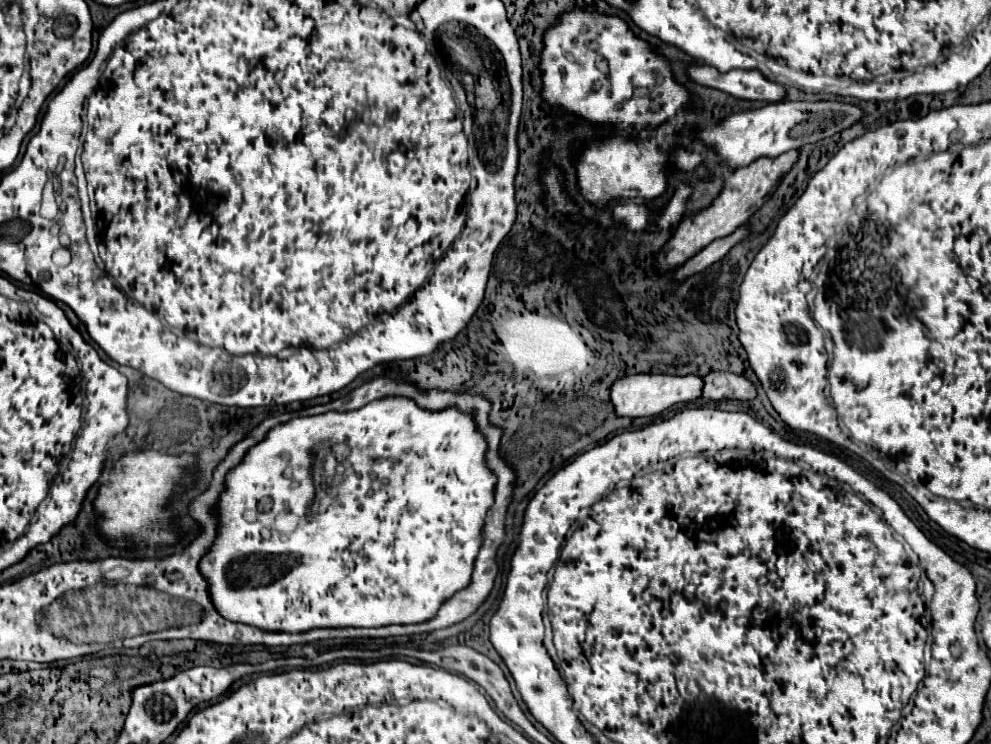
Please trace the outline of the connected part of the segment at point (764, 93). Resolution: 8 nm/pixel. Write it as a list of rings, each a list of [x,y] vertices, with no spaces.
[[[690,64],[686,70],[688,78],[710,88],[724,90],[736,98],[780,102],[784,98],[784,86],[766,80],[760,72],[750,70],[728,70],[720,72],[708,64]]]

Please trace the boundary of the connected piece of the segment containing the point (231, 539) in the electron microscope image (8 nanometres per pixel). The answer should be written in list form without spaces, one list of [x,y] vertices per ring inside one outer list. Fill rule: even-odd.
[[[388,396],[386,400],[376,400],[372,404],[366,404],[360,410],[352,410],[352,412],[326,412],[320,416],[296,418],[296,420],[276,426],[274,430],[268,432],[266,440],[256,444],[246,454],[242,464],[238,464],[226,476],[226,492],[222,494],[220,506],[218,506],[218,516],[220,516],[218,540],[212,544],[210,552],[200,560],[200,572],[210,584],[210,594],[212,594],[212,602],[214,602],[216,610],[232,622],[244,622],[244,624],[252,624],[252,626],[258,626],[262,630],[272,630],[272,632],[306,632],[310,628],[346,628],[346,626],[368,626],[370,628],[370,626],[388,626],[388,624],[414,624],[414,622],[432,618],[432,614],[444,600],[448,600],[456,590],[460,590],[468,584],[468,580],[470,580],[468,576],[472,574],[474,558],[482,544],[482,526],[484,526],[488,508],[492,506],[492,492],[494,492],[494,484],[496,484],[494,474],[484,464],[484,454],[486,454],[486,440],[484,440],[484,436],[478,434],[476,424],[472,422],[470,414],[462,414],[454,408],[446,410],[446,412],[428,412],[428,410],[422,410],[416,404],[412,404],[412,400],[400,398],[400,396]],[[322,440],[340,440],[340,442],[348,442],[352,446],[366,446],[366,452],[370,456],[354,454],[358,448],[352,448],[352,456],[356,456],[354,464],[352,464],[352,504],[350,506],[330,506],[328,514],[316,514],[316,516],[308,518],[304,516],[303,502],[307,507],[310,506],[314,502],[315,492],[294,495],[292,488],[294,488],[294,480],[298,483],[304,482],[304,470],[312,470],[312,462],[316,456],[314,446]],[[284,508],[296,512],[298,516],[304,516],[304,520],[298,524],[298,528],[292,534],[282,534],[272,526],[274,514],[278,514]]]

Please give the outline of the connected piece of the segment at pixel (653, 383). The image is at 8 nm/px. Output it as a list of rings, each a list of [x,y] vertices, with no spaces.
[[[632,374],[616,380],[610,386],[610,402],[618,416],[642,418],[654,416],[672,404],[690,402],[702,394],[702,378],[698,376],[668,376],[668,374]]]

